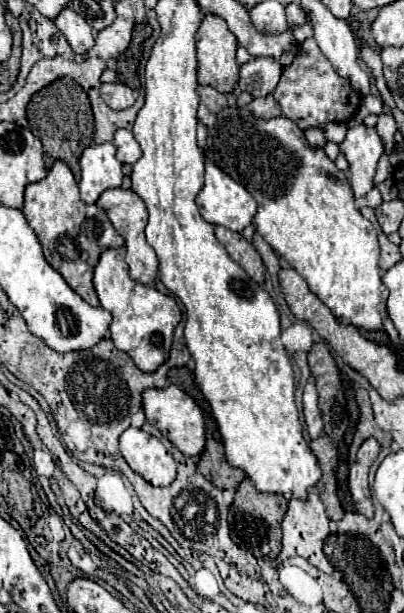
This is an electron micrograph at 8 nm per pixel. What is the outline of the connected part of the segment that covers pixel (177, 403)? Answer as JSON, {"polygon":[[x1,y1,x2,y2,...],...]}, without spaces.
{"polygon":[[171,384,167,388,149,388,143,398,143,412,147,416,147,422,155,426,157,430,161,428,161,434,167,438,185,454,185,456,199,456,205,448,205,424,203,424,203,414,197,402,185,394,179,386]]}

